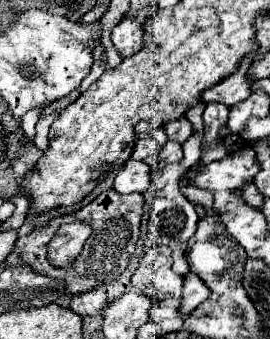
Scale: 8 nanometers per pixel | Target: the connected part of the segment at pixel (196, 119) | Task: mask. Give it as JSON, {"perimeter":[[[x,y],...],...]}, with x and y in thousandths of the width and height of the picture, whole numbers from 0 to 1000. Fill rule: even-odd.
{"perimeter":[[[719,310],[719,316],[696,322],[696,339],[689,345],[704,351],[719,386],[748,386],[756,381],[748,327],[756,327],[756,310]]]}

